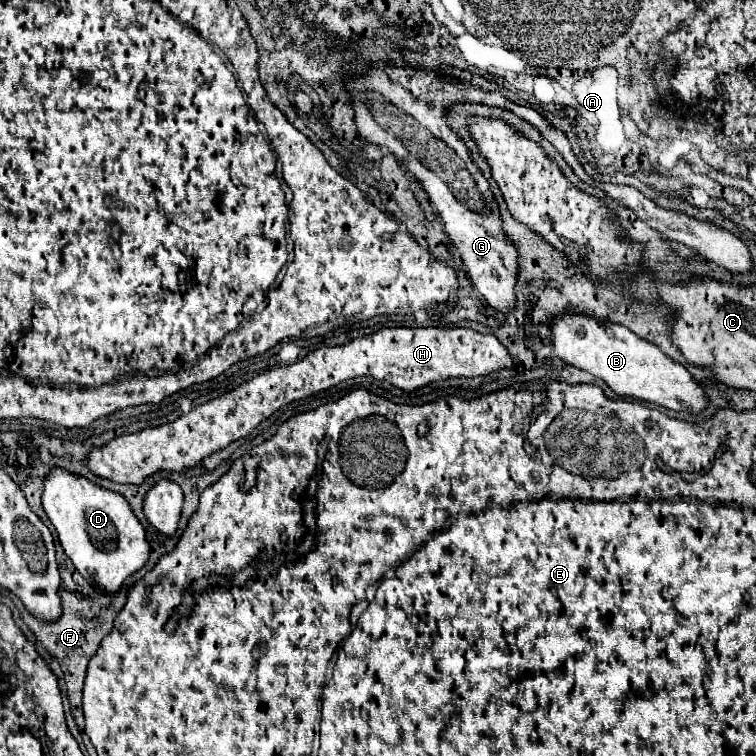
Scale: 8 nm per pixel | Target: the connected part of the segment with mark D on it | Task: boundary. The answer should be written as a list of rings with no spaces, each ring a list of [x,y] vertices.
[[[53,468],[43,480],[41,500],[65,554],[79,574],[99,590],[117,592],[125,578],[147,562],[151,548],[145,530],[121,494],[105,490],[65,468]]]

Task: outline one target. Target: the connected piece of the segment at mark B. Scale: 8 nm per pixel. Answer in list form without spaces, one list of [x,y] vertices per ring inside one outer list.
[[[567,310],[551,316],[549,330],[551,346],[559,360],[605,380],[605,384],[619,396],[647,400],[681,412],[699,412],[707,404],[705,392],[681,364],[667,358],[655,344],[639,338],[625,326],[611,322],[601,324],[589,314]]]

